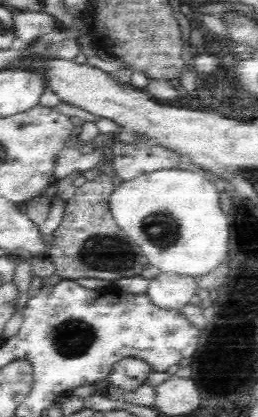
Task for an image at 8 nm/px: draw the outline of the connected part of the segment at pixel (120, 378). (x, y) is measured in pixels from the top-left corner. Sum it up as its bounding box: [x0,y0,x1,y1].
[106,358,152,391]

